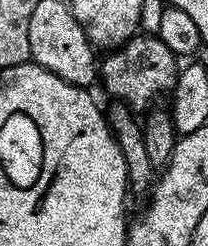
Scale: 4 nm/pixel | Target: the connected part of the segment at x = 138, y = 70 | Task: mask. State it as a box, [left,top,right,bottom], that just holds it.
[98,35,181,111]

